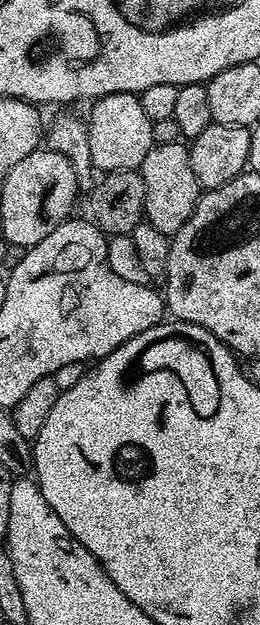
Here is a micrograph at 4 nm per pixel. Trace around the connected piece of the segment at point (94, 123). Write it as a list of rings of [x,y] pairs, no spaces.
[[[134,92],[111,93],[101,99],[92,100],[87,116],[91,161],[98,172],[136,171],[143,157],[154,145],[153,122],[143,113],[140,98]]]

